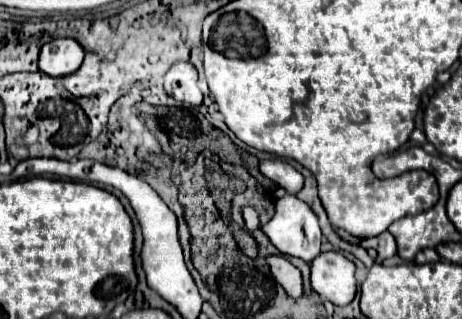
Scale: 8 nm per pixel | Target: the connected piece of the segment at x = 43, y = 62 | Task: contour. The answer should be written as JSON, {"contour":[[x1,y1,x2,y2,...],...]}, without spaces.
{"contour":[[55,38,41,48,39,70,51,76,71,74,83,62,85,50,75,38]]}

